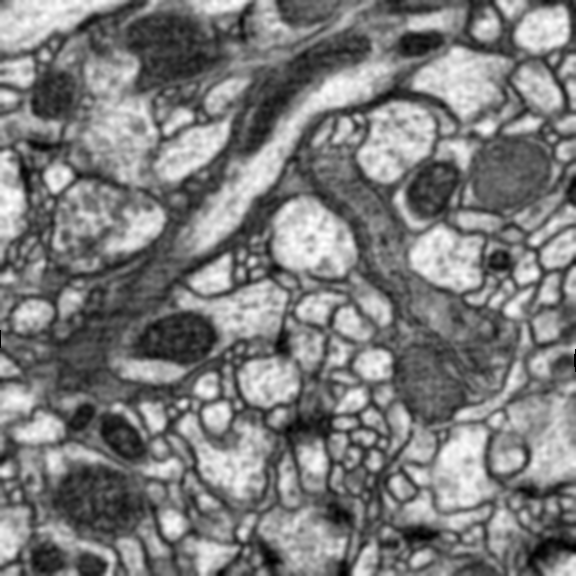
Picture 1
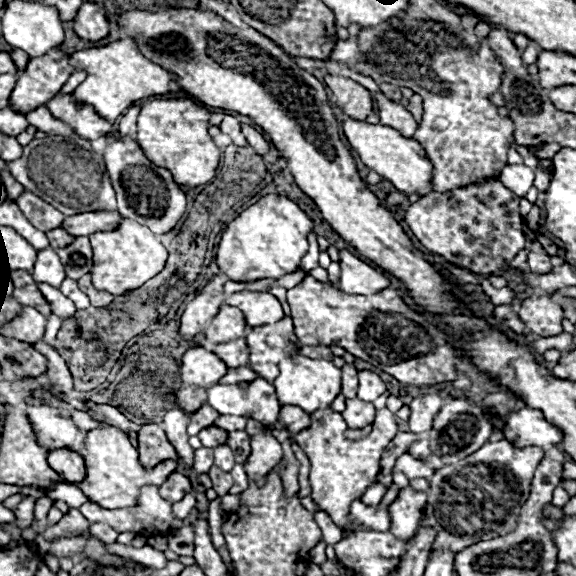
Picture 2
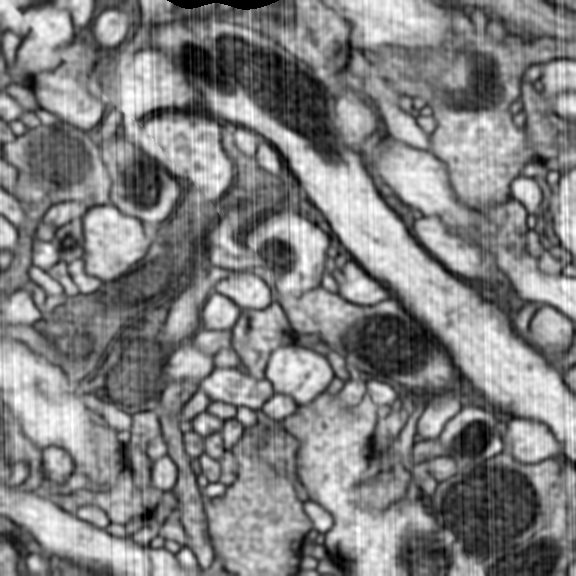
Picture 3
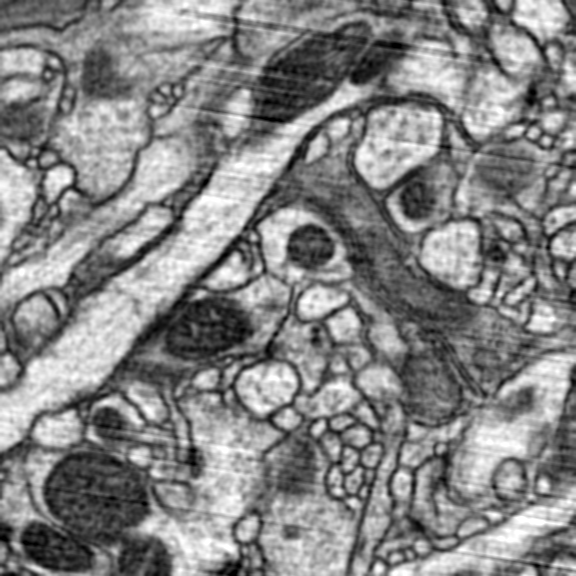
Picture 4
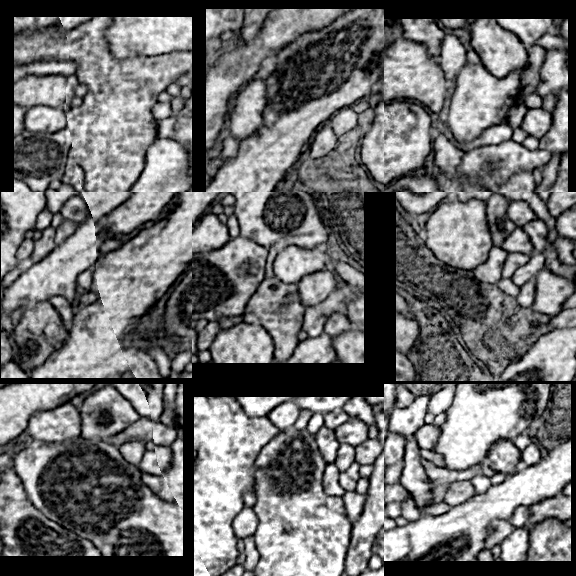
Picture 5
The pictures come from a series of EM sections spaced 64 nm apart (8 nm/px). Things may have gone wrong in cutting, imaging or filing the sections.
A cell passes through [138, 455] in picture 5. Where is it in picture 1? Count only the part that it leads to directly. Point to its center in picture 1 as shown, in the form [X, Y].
[161, 449]

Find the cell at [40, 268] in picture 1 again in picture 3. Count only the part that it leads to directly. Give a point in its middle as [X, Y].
[546, 263]

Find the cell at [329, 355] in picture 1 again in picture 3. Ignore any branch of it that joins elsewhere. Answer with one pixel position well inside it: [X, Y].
[208, 342]

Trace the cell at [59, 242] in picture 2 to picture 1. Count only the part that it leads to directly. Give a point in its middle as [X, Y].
[510, 234]

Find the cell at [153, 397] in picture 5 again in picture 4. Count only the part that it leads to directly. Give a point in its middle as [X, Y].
[172, 456]

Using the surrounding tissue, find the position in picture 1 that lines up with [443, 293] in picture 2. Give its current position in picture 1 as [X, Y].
[132, 293]

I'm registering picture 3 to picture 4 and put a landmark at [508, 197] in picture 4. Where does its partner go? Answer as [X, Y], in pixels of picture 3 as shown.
[57, 185]

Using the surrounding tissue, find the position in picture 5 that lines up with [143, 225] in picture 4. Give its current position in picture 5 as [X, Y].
[139, 202]

